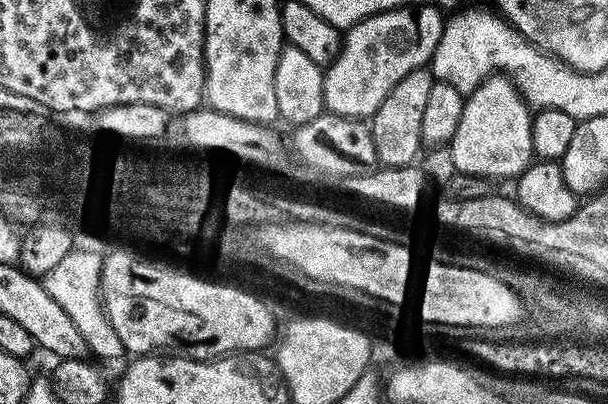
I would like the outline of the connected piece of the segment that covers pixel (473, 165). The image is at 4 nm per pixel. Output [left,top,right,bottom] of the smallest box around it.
[448,75,534,179]

